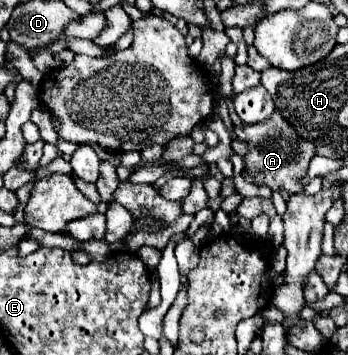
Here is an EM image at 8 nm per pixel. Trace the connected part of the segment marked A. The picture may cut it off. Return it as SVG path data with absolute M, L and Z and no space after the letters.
M274 110L274 114L266 122L234 126L234 134L236 134L236 140L242 140L248 144L248 154L242 156L242 160L244 160L242 174L252 176L254 184L258 178L264 186L270 186L272 190L286 190L288 194L304 192L302 180L306 178L310 160L316 156L316 144L304 140L284 120L284 116L278 110Z

